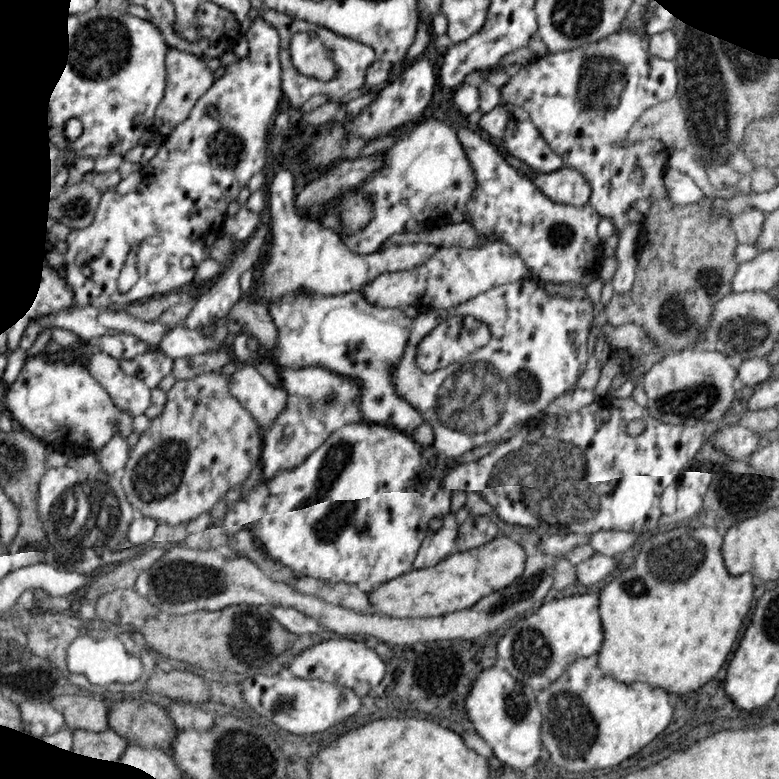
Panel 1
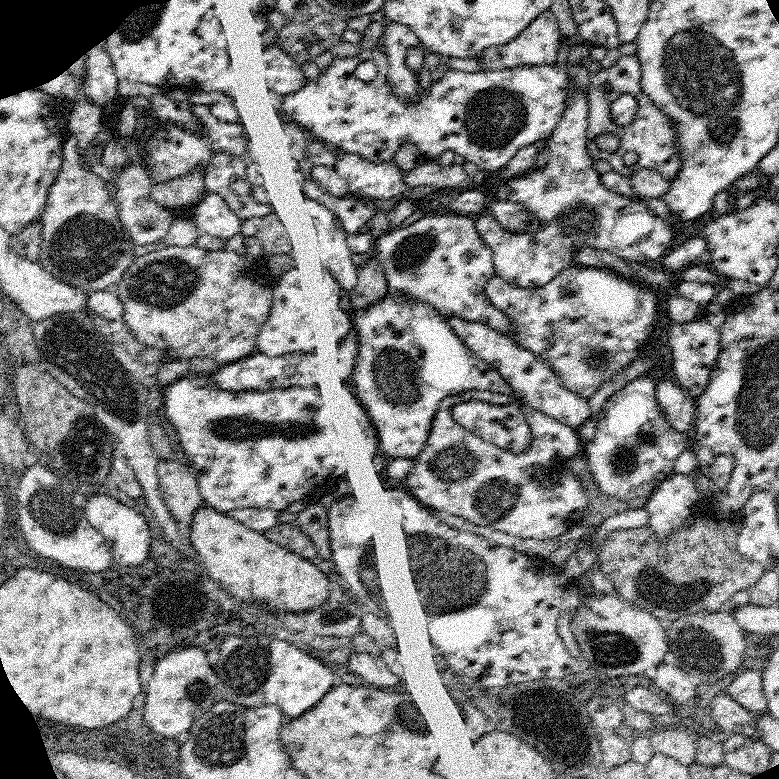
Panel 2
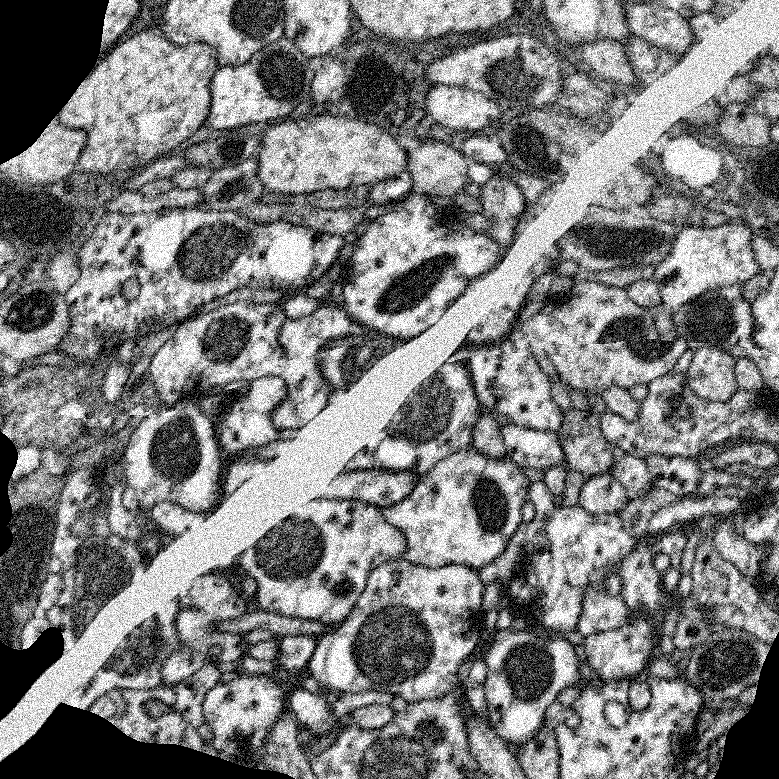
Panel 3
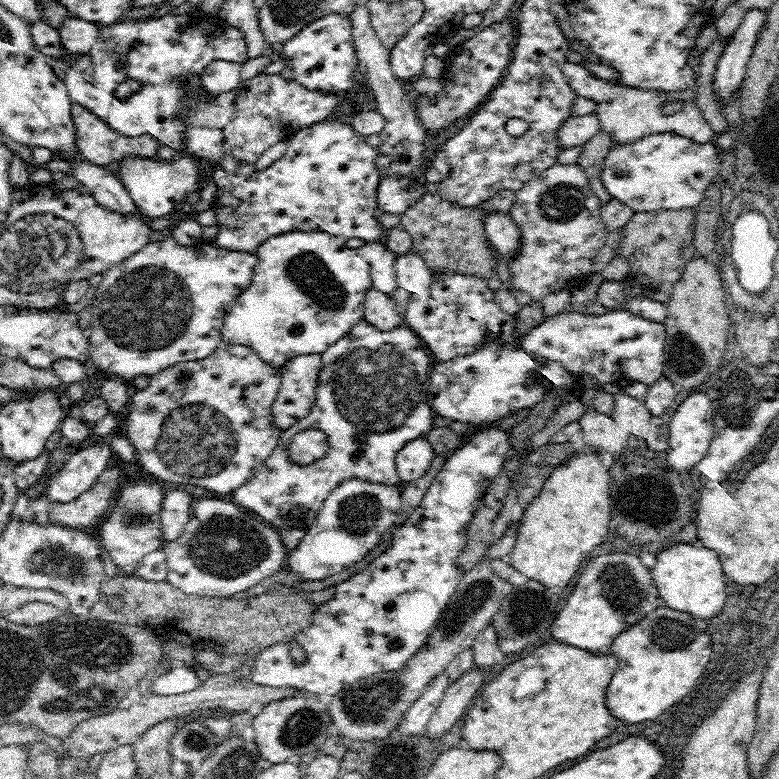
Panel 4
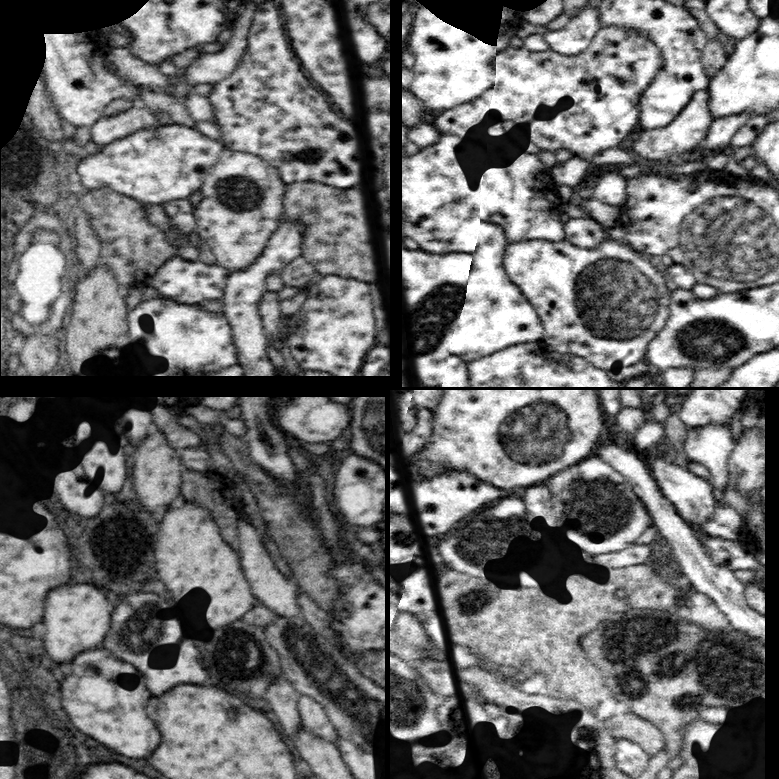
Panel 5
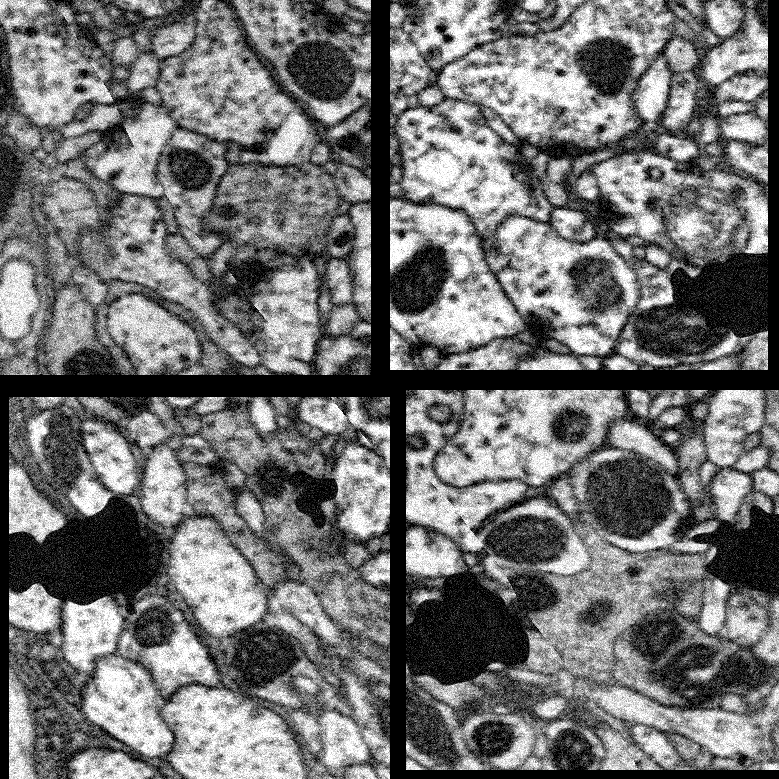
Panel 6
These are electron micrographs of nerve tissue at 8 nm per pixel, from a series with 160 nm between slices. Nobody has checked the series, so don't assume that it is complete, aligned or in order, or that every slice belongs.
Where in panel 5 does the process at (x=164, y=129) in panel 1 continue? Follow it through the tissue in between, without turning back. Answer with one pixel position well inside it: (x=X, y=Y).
(x=688, y=129)

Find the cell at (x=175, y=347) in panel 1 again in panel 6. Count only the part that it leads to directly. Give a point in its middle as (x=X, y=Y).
(x=338, y=276)

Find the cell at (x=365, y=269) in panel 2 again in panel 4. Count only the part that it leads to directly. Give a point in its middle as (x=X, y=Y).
(x=380, y=311)

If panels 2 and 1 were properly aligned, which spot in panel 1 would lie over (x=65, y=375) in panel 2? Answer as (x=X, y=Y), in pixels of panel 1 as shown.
(x=200, y=610)

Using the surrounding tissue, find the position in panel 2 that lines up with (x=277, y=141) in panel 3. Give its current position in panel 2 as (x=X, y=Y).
(x=291, y=629)

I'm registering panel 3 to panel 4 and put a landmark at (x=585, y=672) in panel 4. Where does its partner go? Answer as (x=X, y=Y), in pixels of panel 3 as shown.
(x=186, y=73)

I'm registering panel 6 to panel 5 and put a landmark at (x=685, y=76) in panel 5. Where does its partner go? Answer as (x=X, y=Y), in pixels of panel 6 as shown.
(x=660, y=65)

